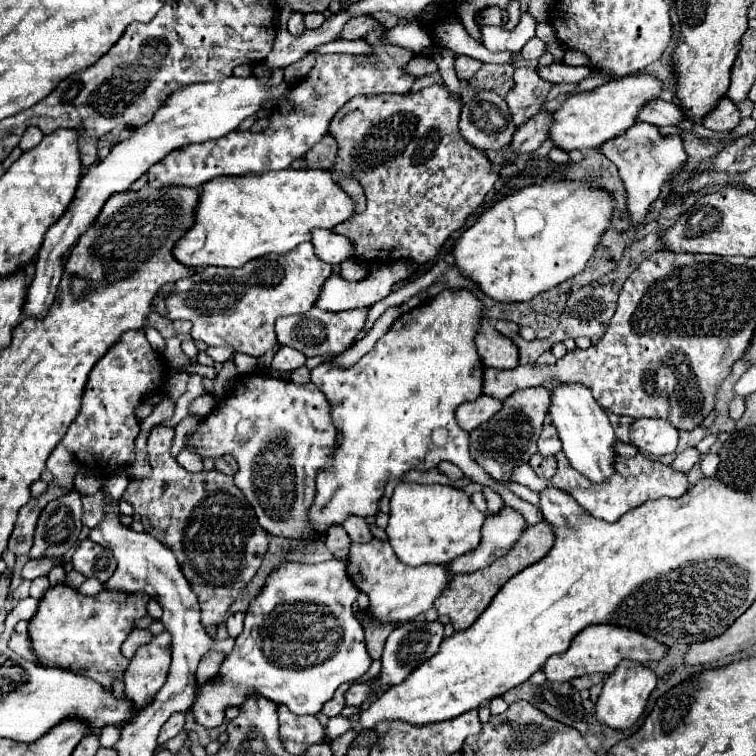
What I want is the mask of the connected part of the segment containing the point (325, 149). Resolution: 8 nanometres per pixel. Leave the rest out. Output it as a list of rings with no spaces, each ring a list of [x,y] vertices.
[[[323,136],[305,156],[309,170],[327,170],[333,166],[333,160],[337,156],[337,142],[333,136]]]

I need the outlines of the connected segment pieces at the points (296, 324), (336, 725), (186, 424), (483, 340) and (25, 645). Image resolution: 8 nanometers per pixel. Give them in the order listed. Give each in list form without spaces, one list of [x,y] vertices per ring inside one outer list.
[[[313,306],[309,312],[301,316],[281,316],[275,324],[277,340],[283,346],[291,346],[299,352],[303,352],[307,358],[309,356],[319,356],[319,354],[341,354],[345,348],[349,348],[355,340],[355,336],[361,332],[365,326],[365,316],[367,310],[345,310],[345,312],[325,312],[317,306]]]
[[[338,715],[329,719],[326,725],[326,735],[331,740],[334,740],[351,729],[352,724],[349,718],[343,715]]]
[[[187,416],[175,427],[175,437],[171,449],[171,454],[174,458],[177,457],[184,447],[187,436],[197,428],[199,420],[201,420],[201,418],[197,416]]]
[[[481,318],[475,344],[477,344],[477,352],[481,356],[481,362],[487,368],[507,370],[507,368],[515,368],[519,364],[517,346],[509,338],[501,336],[493,328],[493,322],[489,318]]]
[[[13,632],[11,638],[9,638],[9,642],[7,642],[7,646],[9,646],[15,654],[19,654],[21,658],[31,660],[31,662],[37,662],[37,656],[35,656],[35,652],[31,650],[31,640],[29,640],[27,634],[17,634],[17,632]]]

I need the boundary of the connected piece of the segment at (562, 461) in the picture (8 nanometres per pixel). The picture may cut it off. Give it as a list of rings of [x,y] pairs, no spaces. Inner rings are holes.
[[[557,452],[557,472],[553,478],[545,480],[539,478],[529,464],[521,464],[515,468],[513,472],[513,480],[519,484],[529,486],[531,490],[535,488],[557,488],[567,492],[569,496],[575,496],[577,504],[589,512],[593,518],[601,518],[605,522],[617,522],[625,512],[637,508],[639,504],[645,504],[649,500],[657,500],[663,496],[669,498],[681,498],[687,490],[689,490],[689,482],[687,482],[687,474],[675,470],[671,464],[661,464],[659,460],[653,460],[645,454],[637,454],[633,458],[623,458],[617,456],[617,464],[615,464],[617,472],[613,472],[613,476],[609,476],[609,480],[603,480],[601,484],[589,484],[589,480],[585,480],[585,476],[581,476],[565,458],[563,452]]]

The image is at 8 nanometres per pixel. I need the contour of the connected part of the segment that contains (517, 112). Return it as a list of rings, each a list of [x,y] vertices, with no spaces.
[[[517,68],[513,80],[515,80],[515,86],[505,96],[505,102],[511,110],[513,122],[517,126],[521,126],[523,122],[527,122],[531,116],[535,116],[541,110],[547,94],[553,86],[549,82],[541,80],[539,74],[531,68]]]

